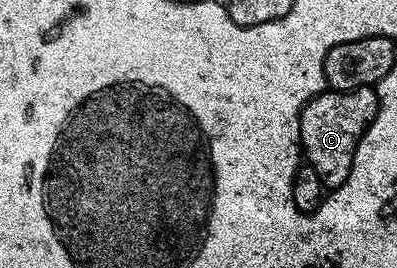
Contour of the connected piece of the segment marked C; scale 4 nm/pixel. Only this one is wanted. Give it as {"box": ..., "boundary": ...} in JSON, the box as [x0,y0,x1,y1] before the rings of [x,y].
{"box":[301,88,377,186],"boundary":[[[356,88],[350,92],[334,92],[326,90],[320,92],[314,100],[309,101],[301,111],[301,151],[304,159],[307,161],[308,167],[315,170],[315,174],[319,174],[319,178],[327,186],[336,186],[347,182],[347,178],[353,169],[353,159],[355,158],[355,150],[359,146],[359,142],[365,136],[367,129],[377,119],[377,89]]]}

